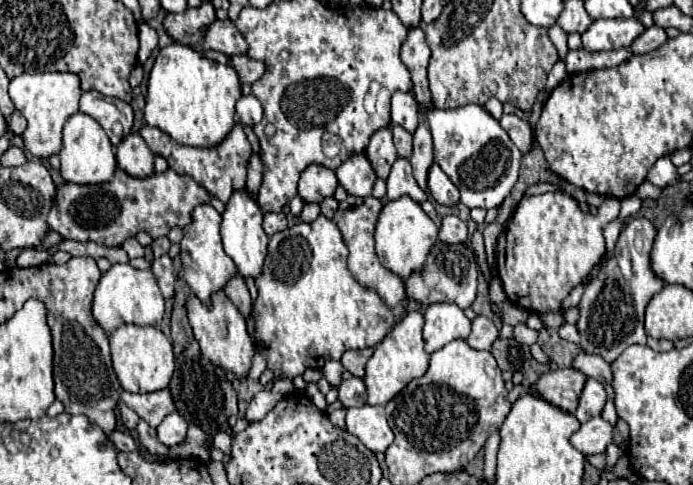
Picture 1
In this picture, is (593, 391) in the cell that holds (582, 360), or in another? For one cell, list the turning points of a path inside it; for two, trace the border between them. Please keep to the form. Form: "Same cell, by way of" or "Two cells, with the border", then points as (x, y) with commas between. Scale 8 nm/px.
Two cells, with the border (588, 378), (592, 377), (593, 379), (597, 379), (597, 381), (600, 381), (602, 384), (604, 384)

